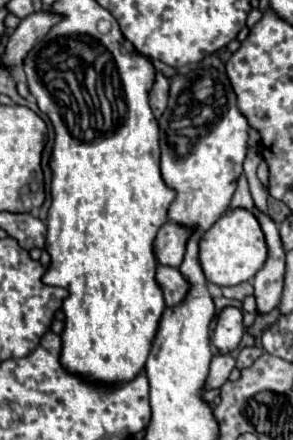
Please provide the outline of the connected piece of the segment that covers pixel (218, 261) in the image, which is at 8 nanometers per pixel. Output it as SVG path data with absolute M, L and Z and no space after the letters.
M235 209L231 215L221 215L199 239L199 265L203 269L203 275L209 283L215 283L219 287L251 281L251 277L255 277L255 273L263 267L265 259L267 245L263 231L255 213L247 209Z

